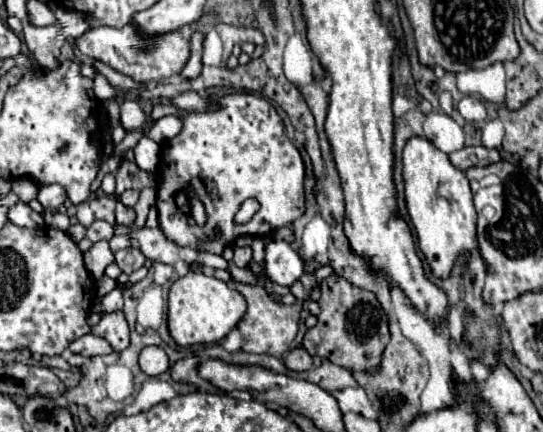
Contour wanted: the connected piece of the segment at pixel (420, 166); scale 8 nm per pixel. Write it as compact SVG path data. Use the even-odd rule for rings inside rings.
M424 137L408 139L408 143L404 147L402 161L404 161L404 183L406 183L406 207L408 207L408 215L412 219L412 225L418 233L418 245L420 245L422 253L426 255L426 261L428 261L432 273L438 277L448 277L458 253L462 253L462 251L472 253L478 247L478 243L474 239L474 235L476 235L476 211L474 211L472 191L470 191L468 179L460 169L456 169L450 163L446 153L436 149Z

